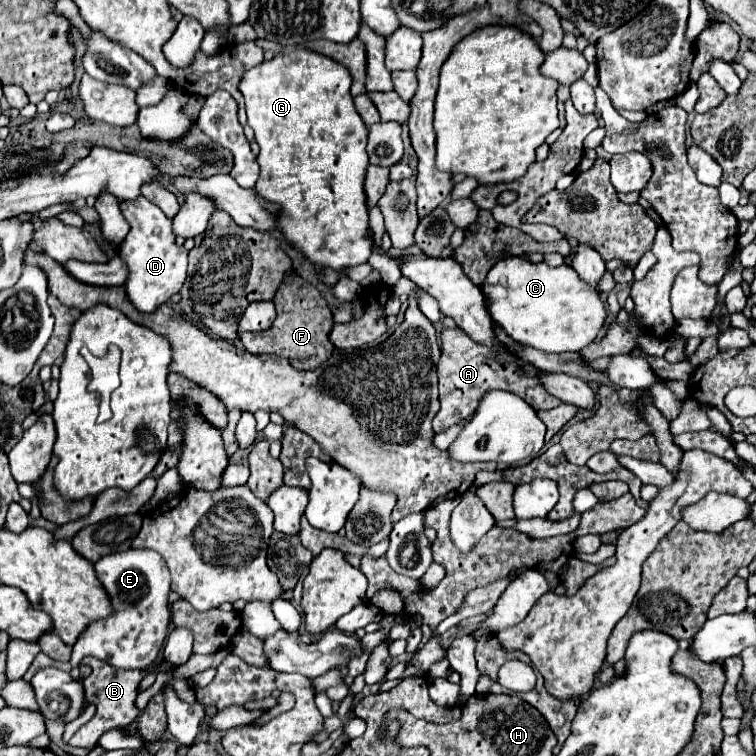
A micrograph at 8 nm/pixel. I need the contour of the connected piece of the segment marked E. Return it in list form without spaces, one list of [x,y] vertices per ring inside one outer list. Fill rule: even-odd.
[[[145,548],[107,554],[95,562],[95,574],[111,596],[115,612],[111,620],[99,622],[99,630],[85,630],[85,634],[81,634],[81,640],[75,642],[70,674],[77,681],[83,681],[78,668],[85,656],[95,656],[115,668],[143,670],[159,658],[171,622],[171,576],[159,552]]]

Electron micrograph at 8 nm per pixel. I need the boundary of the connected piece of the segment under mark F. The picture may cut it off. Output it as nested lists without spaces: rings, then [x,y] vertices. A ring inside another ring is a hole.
[[[291,272],[287,274],[287,280],[281,286],[281,290],[277,290],[277,298],[273,300],[273,304],[277,308],[277,318],[269,330],[239,336],[245,350],[251,354],[277,354],[287,360],[301,360],[301,362],[315,356],[315,362],[319,364],[327,362],[335,350],[335,346],[329,340],[333,314],[327,306],[327,300],[319,294],[319,290],[307,280],[303,280],[299,274]],[[291,308],[293,308],[293,316],[291,316]]]

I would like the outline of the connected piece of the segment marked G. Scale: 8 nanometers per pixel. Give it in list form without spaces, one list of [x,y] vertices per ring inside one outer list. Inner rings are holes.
[[[303,46],[277,52],[271,60],[247,70],[239,82],[249,126],[261,148],[257,156],[261,176],[255,190],[261,198],[281,204],[277,220],[285,238],[297,244],[311,264],[333,270],[363,264],[373,250],[373,240],[365,238],[369,230],[369,212],[363,194],[363,180],[369,164],[365,152],[369,130],[353,106],[353,96],[349,92],[351,82],[353,78],[343,64],[315,50],[305,50]]]

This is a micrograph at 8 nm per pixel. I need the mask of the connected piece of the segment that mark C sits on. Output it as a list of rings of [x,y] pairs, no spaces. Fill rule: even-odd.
[[[525,258],[501,260],[497,262],[497,266],[493,266],[493,270],[489,270],[483,294],[487,296],[487,308],[493,314],[493,320],[501,324],[501,328],[505,328],[511,338],[543,352],[579,352],[597,338],[599,330],[607,320],[607,310],[601,302],[599,292],[583,282],[579,274],[565,264],[559,268],[551,268],[547,264],[531,264]]]

